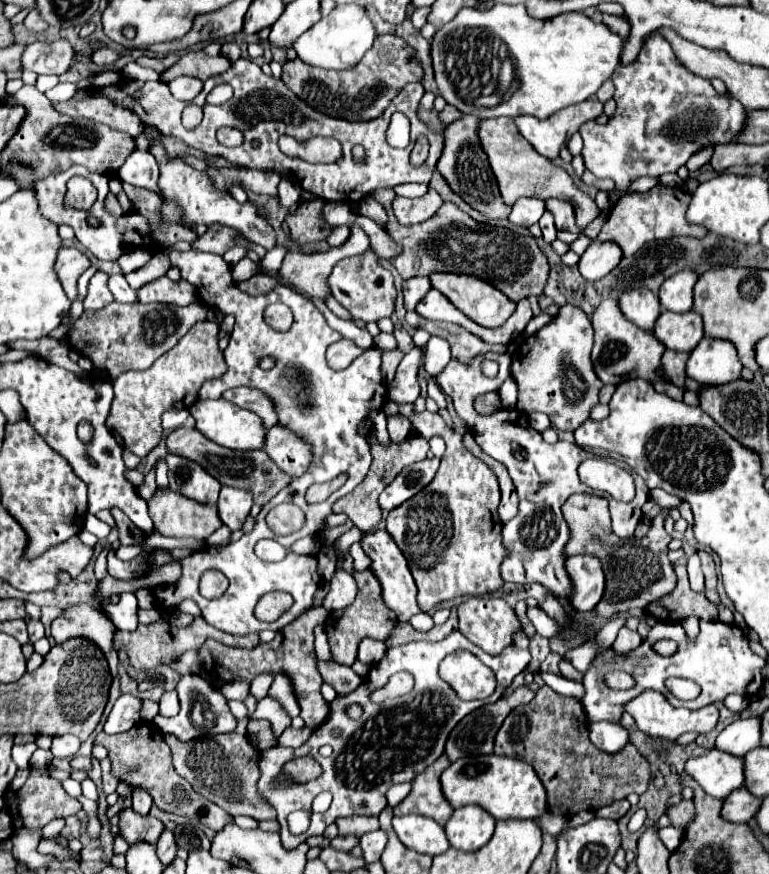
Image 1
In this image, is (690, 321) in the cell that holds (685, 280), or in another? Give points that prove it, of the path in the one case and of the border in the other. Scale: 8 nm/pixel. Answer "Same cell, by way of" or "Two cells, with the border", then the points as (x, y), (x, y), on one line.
Two cells, with the border (662, 309), (678, 313), (685, 313), (692, 309)

